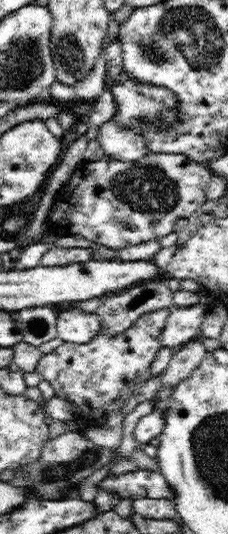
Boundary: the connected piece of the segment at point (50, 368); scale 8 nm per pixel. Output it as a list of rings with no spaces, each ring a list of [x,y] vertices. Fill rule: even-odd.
[[[159,309],[141,315],[135,320],[133,326],[129,326],[119,336],[107,336],[104,328],[93,338],[89,344],[73,344],[63,341],[53,352],[42,354],[41,360],[35,366],[35,372],[40,379],[48,380],[55,390],[55,397],[67,399],[79,407],[80,420],[85,424],[92,424],[97,418],[113,414],[127,401],[132,394],[139,393],[139,388],[147,381],[148,368],[152,365],[154,356],[162,347],[160,345],[160,332],[167,322],[170,309]]]

